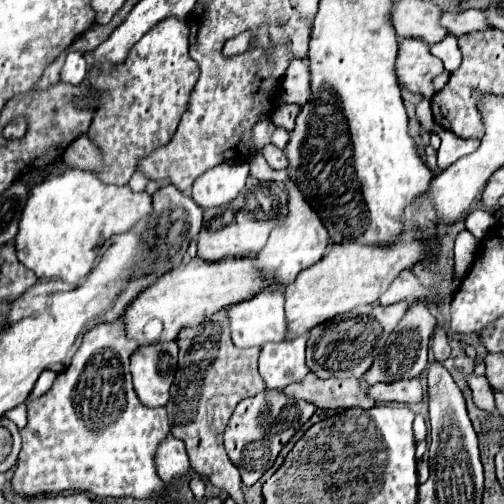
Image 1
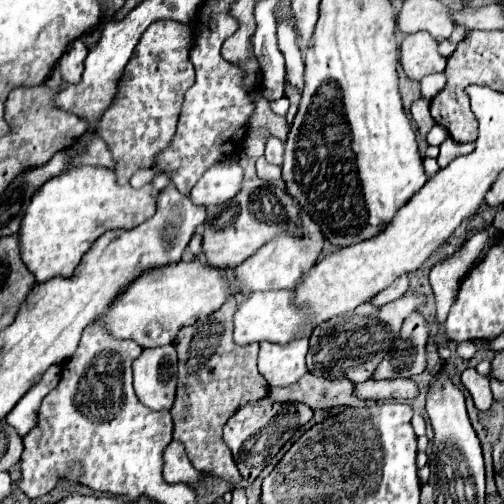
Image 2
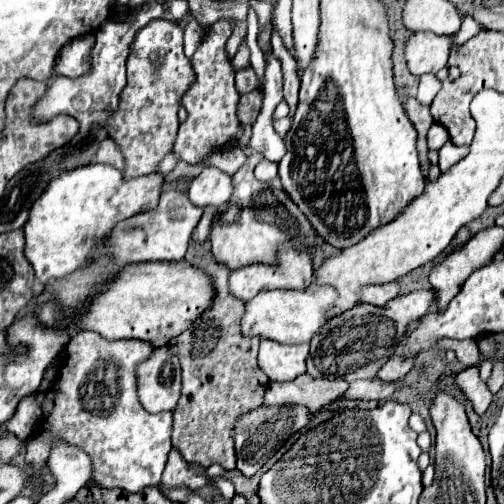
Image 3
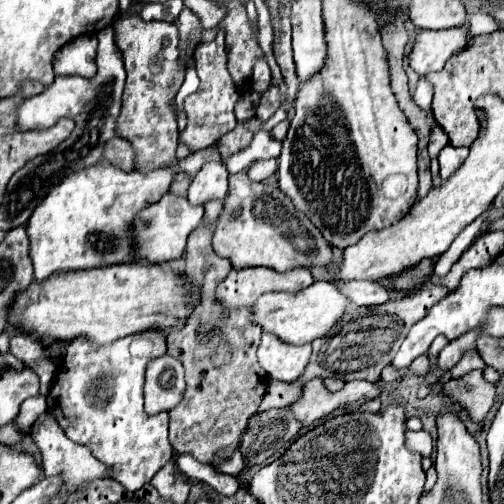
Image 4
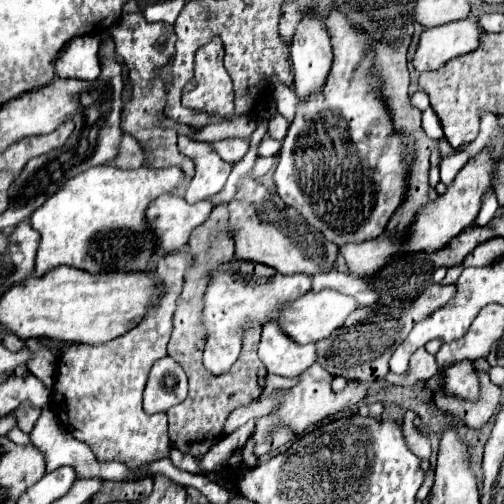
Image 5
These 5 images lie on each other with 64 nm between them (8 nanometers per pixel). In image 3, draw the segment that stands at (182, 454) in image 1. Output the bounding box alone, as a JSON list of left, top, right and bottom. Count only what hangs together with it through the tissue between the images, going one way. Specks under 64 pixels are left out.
[162,448,226,490]

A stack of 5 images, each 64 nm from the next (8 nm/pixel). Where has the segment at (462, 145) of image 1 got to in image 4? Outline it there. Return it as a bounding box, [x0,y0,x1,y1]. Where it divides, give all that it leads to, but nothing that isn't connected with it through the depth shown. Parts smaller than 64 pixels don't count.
[438,144,468,180]

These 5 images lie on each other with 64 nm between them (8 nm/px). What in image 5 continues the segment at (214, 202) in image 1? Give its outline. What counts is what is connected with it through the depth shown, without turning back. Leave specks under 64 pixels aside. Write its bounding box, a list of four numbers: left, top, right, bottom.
[178,135,232,204]

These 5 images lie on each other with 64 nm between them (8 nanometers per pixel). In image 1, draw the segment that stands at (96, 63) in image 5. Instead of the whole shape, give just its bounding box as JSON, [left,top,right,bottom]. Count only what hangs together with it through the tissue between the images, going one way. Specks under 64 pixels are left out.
[60,52,86,86]

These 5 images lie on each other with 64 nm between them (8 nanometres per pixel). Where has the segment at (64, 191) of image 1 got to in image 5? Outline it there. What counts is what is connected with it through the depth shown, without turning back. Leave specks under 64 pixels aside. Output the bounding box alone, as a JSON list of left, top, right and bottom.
[30,164,184,276]

